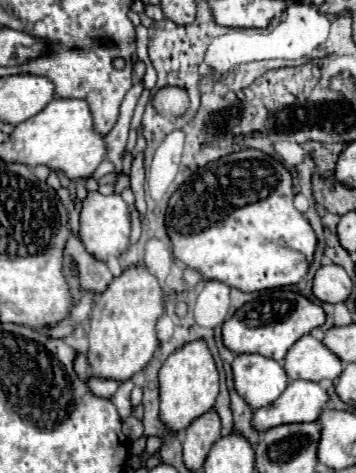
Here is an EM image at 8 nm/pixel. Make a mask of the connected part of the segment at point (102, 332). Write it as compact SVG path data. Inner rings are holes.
M130 265L124 269L124 273L100 293L92 307L88 329L88 363L92 373L100 379L124 381L144 369L160 345L156 323L164 311L164 291L156 275L144 265Z

